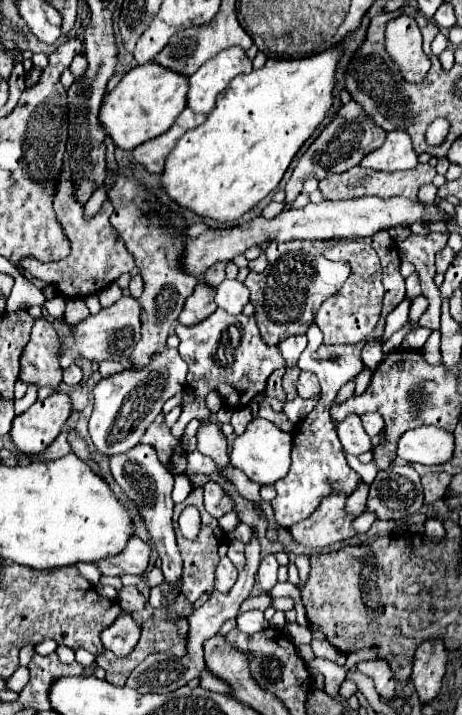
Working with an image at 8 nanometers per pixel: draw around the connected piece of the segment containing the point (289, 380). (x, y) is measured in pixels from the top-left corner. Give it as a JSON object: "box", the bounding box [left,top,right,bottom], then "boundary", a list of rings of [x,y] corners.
{"box":[283,368,299,402],"boundary":[[[289,368],[285,378],[283,378],[283,388],[287,392],[287,401],[291,402],[295,396],[297,396],[297,388],[295,388],[295,382],[299,378],[299,368]]]}

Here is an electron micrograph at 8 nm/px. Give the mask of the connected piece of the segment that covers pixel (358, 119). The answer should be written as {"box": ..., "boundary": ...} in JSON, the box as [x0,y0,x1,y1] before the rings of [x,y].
{"box":[285,102,385,202],"boundary":[[[357,102],[343,104],[339,108],[337,116],[333,118],[333,122],[329,126],[325,126],[325,130],[319,134],[319,138],[307,148],[303,158],[297,162],[293,174],[287,182],[287,188],[285,188],[287,202],[293,202],[301,194],[301,186],[307,178],[313,178],[315,174],[341,174],[341,172],[357,166],[363,160],[363,156],[377,150],[383,142],[385,142],[385,130],[381,130],[361,110],[361,104],[357,104]]]}

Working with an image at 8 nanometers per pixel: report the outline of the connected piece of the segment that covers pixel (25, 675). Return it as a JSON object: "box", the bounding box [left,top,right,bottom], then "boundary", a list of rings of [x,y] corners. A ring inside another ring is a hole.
{"box":[7,666,29,692],"boundary":[[[19,666],[15,670],[15,674],[11,678],[7,678],[7,688],[15,690],[15,692],[21,692],[27,682],[29,682],[29,668],[27,666]]]}

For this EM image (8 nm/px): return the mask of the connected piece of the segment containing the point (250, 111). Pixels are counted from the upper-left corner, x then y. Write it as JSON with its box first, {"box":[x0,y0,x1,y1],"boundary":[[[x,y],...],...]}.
{"box":[161,44,343,222],"boundary":[[[335,44],[333,48],[307,58],[269,58],[263,68],[237,76],[217,98],[217,106],[207,120],[195,130],[185,132],[185,136],[167,156],[161,178],[167,194],[181,206],[191,208],[195,214],[209,216],[219,222],[237,220],[247,210],[257,206],[271,190],[277,188],[297,150],[327,118],[327,112],[333,106],[333,90],[337,86],[335,74],[341,58],[343,46]]]}

